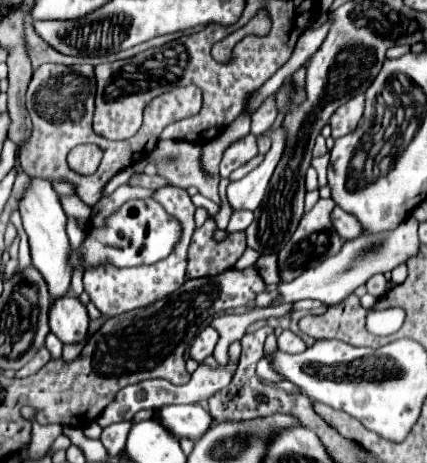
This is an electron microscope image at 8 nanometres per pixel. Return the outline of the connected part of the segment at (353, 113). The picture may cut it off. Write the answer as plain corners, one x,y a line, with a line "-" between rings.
355,95
349,103
341,105
341,109
337,109
333,115
331,115
329,125
333,129
333,139
339,139
347,133
351,133
359,119
361,119
361,113
363,113
363,95

